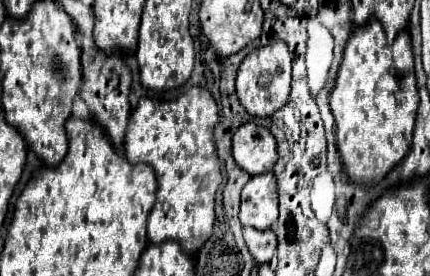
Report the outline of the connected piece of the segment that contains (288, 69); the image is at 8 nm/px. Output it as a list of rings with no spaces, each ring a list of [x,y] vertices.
[[[270,41],[266,47],[252,51],[240,65],[236,77],[236,95],[242,107],[252,117],[270,117],[282,109],[290,95],[292,81],[292,59],[284,41]]]

